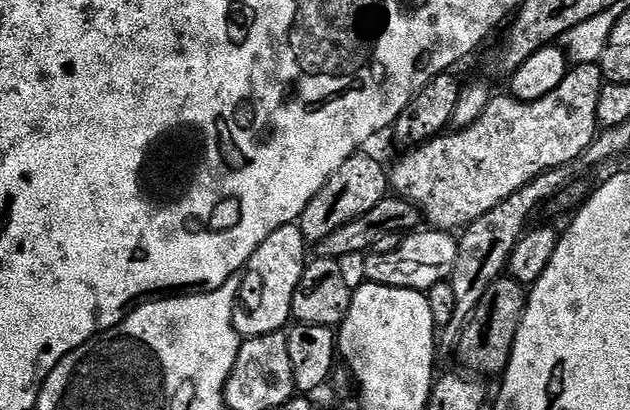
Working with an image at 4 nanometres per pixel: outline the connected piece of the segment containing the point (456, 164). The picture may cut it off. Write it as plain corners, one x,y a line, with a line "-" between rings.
576,64
568,71
561,86
540,100
520,102
510,94
496,95
473,126
434,136
426,144
404,151
407,153
395,165
390,165
390,191
419,207
422,219
426,223
428,220
432,229
454,233
466,228
481,218
481,214
493,210
497,202
505,202
509,194
517,194
521,186
533,182
533,178
541,173
572,164
593,143
599,128
597,98
601,98
604,83
603,69
599,64

